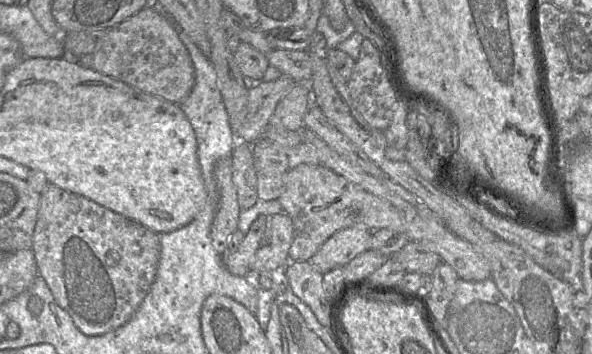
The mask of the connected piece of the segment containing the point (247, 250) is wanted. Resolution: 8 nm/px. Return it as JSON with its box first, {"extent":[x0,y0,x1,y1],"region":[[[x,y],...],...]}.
{"extent":[221,216,268,277],"region":[[[258,216],[237,251],[230,255],[221,255],[223,264],[231,274],[239,277],[252,275],[255,253],[261,248],[260,241],[266,229],[267,222],[268,216]]]}

